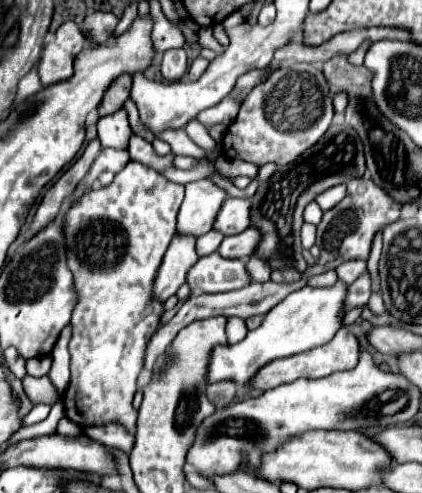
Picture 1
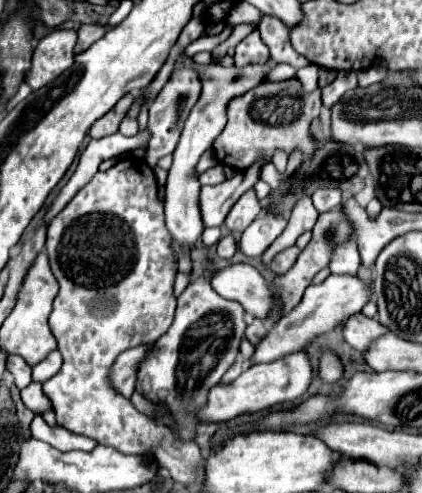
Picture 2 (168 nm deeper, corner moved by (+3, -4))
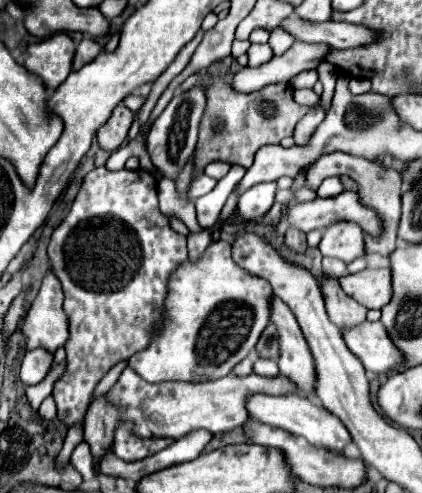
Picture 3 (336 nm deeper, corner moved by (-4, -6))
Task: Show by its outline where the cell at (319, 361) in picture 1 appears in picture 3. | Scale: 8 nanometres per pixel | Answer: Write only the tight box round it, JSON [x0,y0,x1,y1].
[108,368,298,438]

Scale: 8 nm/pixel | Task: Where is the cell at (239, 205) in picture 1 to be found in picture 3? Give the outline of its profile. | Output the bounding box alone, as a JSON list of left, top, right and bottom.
[236,182,276,220]

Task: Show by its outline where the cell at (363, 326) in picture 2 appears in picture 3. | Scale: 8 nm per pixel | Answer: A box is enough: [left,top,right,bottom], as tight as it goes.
[322,278,366,330]

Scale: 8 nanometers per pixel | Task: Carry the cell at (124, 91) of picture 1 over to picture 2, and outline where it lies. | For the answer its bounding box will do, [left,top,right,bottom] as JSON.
[89,94,135,138]

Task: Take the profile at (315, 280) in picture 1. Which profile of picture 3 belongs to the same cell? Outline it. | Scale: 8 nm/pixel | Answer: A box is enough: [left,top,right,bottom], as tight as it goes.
[322,258,346,278]

